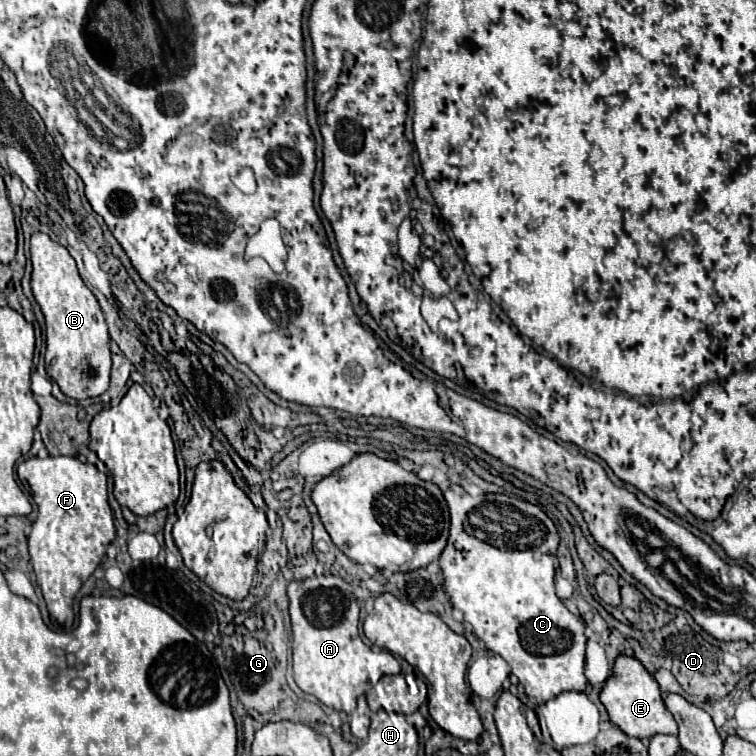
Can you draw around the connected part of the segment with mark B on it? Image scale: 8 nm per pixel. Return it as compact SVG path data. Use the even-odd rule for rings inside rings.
M34 233L30 239L30 259L32 259L32 293L46 317L46 371L58 383L60 391L72 399L98 397L108 389L110 383L110 335L100 309L98 299L82 281L74 259L68 249L52 241L46 233Z

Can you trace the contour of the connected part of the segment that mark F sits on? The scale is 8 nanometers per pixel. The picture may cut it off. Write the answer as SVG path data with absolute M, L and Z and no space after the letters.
M64 455L46 459L32 457L20 463L16 471L18 479L30 485L32 499L38 505L38 517L28 537L37 586L44 593L50 617L64 629L70 629L74 623L74 595L100 565L106 547L116 535L112 509L108 505L108 475L90 463Z

